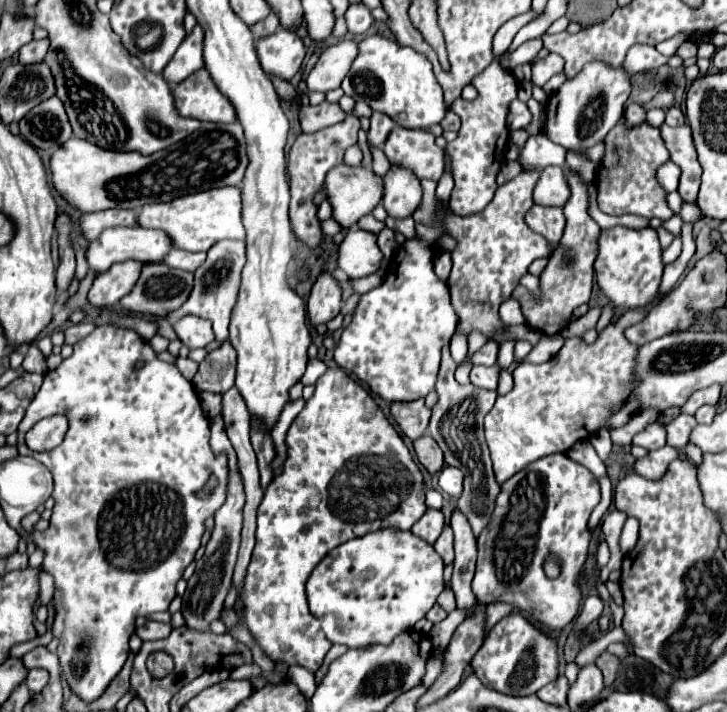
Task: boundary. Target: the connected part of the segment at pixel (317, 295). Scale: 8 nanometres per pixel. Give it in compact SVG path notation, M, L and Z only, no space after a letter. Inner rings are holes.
M326 269L318 275L306 307L308 307L308 319L312 325L328 323L340 313L342 289L338 279L332 275L332 269Z

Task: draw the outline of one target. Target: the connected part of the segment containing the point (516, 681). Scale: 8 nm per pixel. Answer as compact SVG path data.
M520 613L508 615L490 631L470 665L488 689L508 695L532 695L558 677L556 641L540 633Z

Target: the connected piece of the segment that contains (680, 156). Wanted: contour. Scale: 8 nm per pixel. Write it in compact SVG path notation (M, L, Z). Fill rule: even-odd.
M664 123L660 127L660 135L670 153L670 161L676 163L682 171L680 185L678 185L680 197L684 201L696 201L702 169L700 169L700 163L698 163L698 157L694 151L690 127L686 123L680 127L670 127Z

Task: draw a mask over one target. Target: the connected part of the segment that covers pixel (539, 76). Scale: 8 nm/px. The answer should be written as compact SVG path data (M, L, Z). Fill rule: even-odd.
M548 53L548 57L540 59L534 67L532 67L532 83L536 85L544 85L548 79L562 72L564 69L564 59L556 53Z

